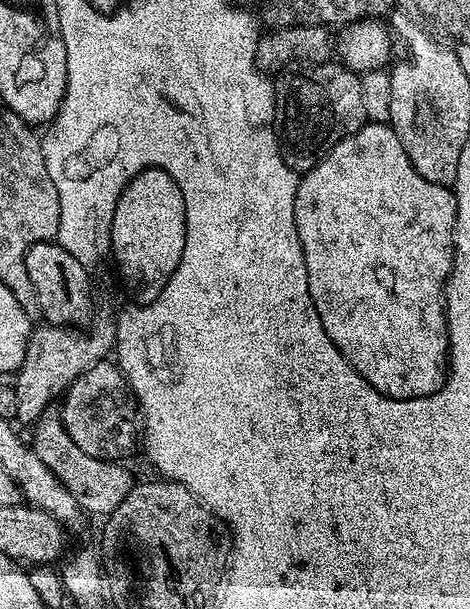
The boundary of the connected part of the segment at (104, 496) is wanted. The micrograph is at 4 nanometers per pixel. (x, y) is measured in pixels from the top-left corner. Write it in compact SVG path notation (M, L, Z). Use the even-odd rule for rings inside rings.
M45 414L32 425L33 440L31 447L35 454L43 460L43 466L63 484L67 491L75 497L78 505L100 518L107 518L127 498L133 488L135 477L124 468L124 463L116 460L100 460L91 458L91 454L83 454L75 442L71 442L71 434L63 426L60 415Z

